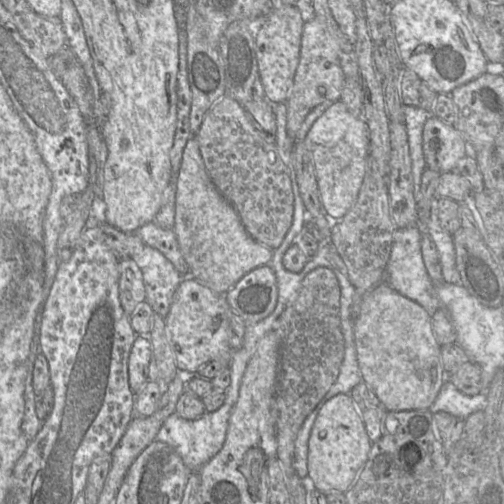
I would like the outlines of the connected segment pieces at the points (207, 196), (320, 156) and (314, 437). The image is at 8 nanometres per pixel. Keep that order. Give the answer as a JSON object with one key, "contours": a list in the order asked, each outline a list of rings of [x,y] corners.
{"contours":[[[[194,136],[183,150],[174,214],[174,232],[190,276],[215,293],[226,294],[245,274],[257,267],[268,266],[273,257],[274,250],[247,233],[235,208],[211,181]]],[[[337,100],[313,123],[304,141],[313,155],[320,201],[330,216],[342,218],[354,204],[364,178],[368,128],[348,111],[341,100]]],[[[338,394],[319,410],[308,441],[308,476],[325,496],[345,493],[355,482],[364,467],[372,442],[362,418],[349,394]]]]}

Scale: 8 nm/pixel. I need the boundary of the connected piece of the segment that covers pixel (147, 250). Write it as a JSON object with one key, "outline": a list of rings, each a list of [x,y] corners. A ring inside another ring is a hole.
{"outline":[[[135,232],[126,234],[129,257],[135,261],[143,275],[146,302],[156,314],[165,317],[169,313],[175,291],[184,276],[161,252],[146,245]]]}

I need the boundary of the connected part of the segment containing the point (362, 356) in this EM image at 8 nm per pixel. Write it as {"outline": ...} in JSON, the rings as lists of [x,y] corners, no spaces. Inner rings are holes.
{"outline":[[[379,283],[363,295],[353,319],[353,335],[362,381],[385,409],[428,410],[446,380],[430,314],[387,283]]]}

